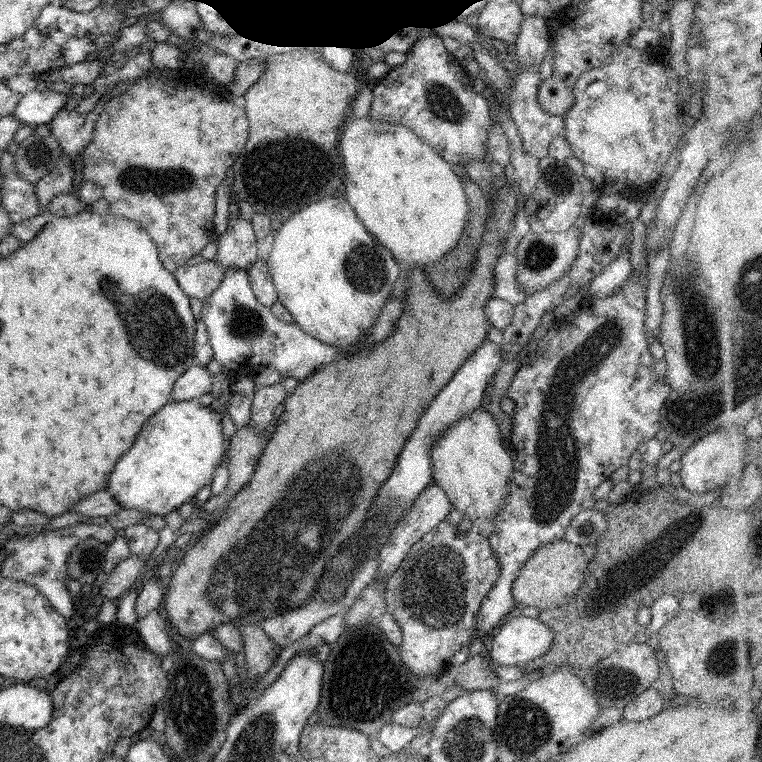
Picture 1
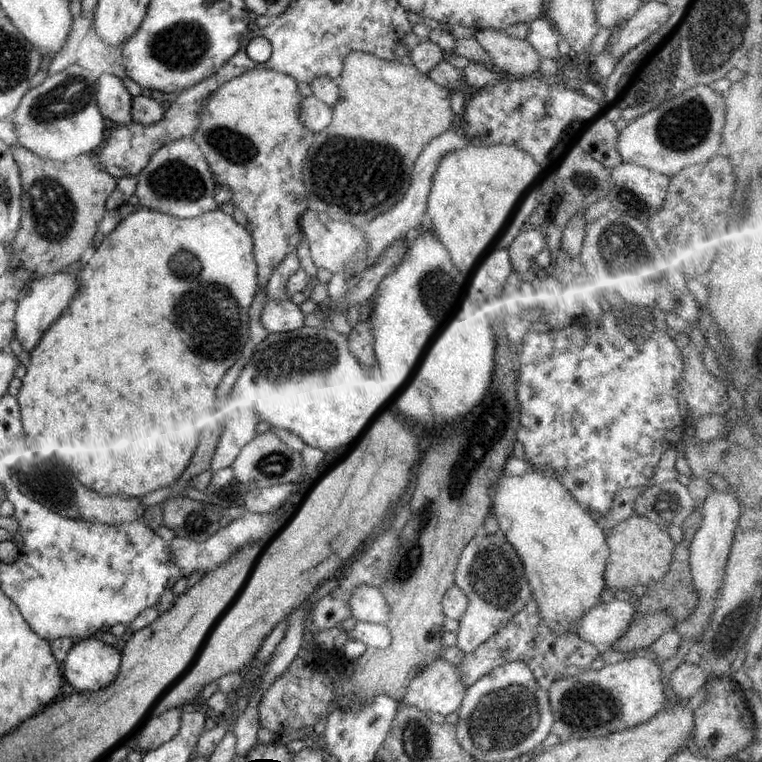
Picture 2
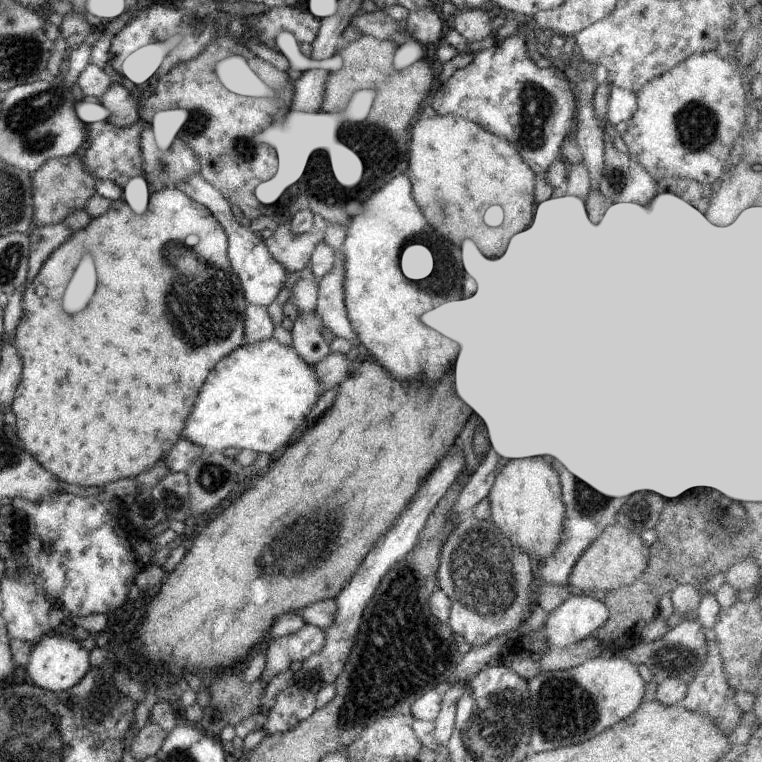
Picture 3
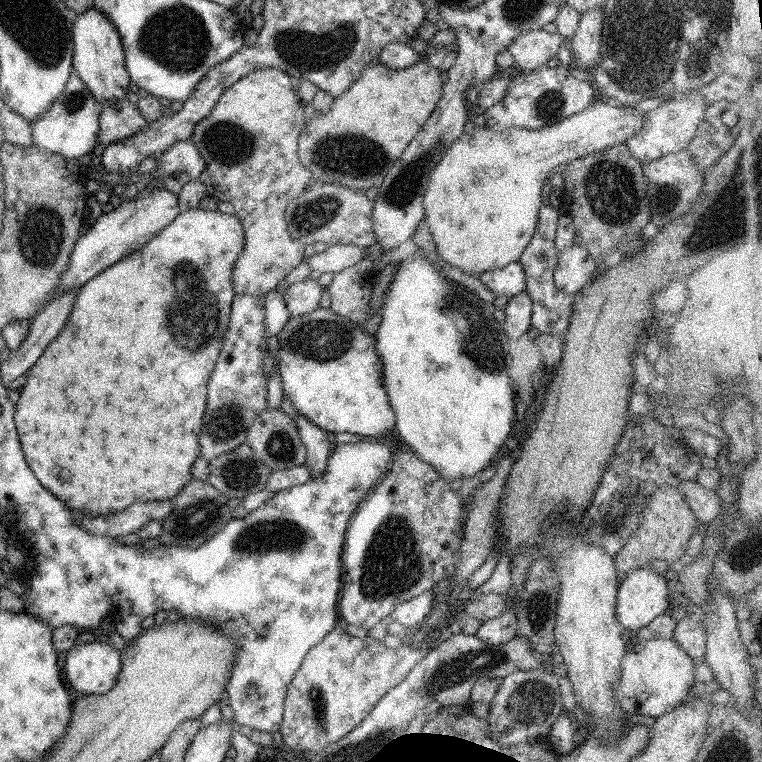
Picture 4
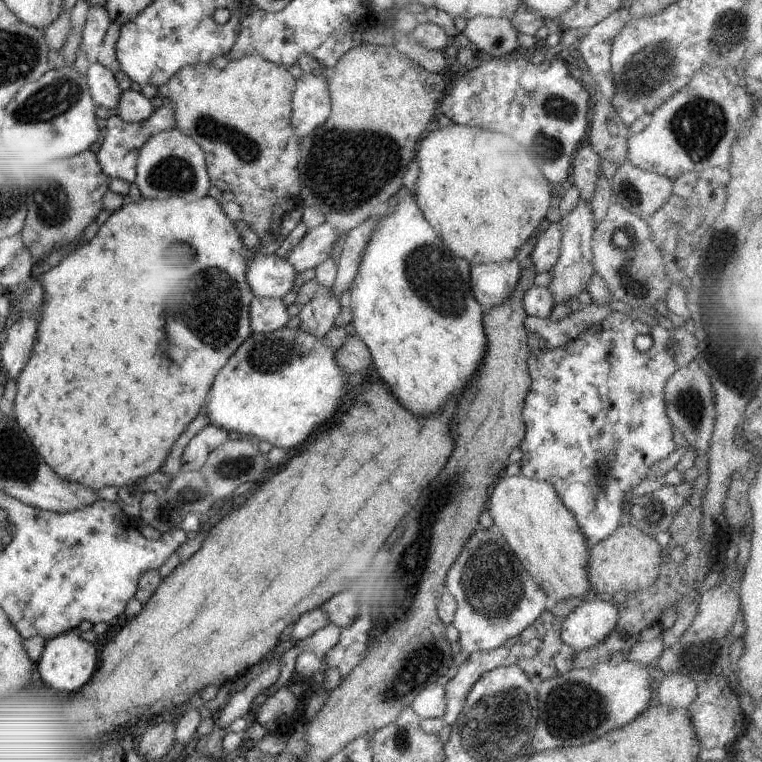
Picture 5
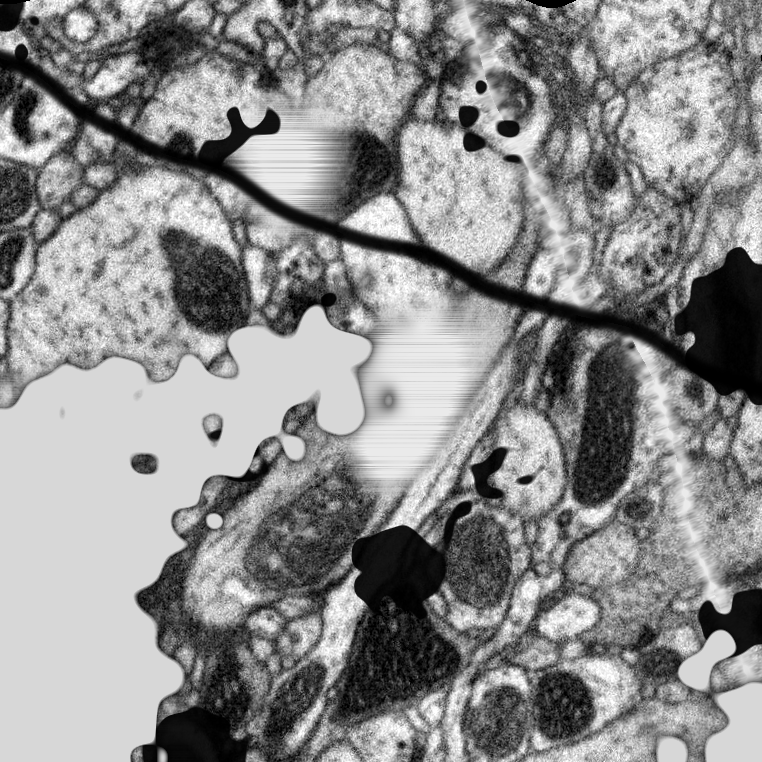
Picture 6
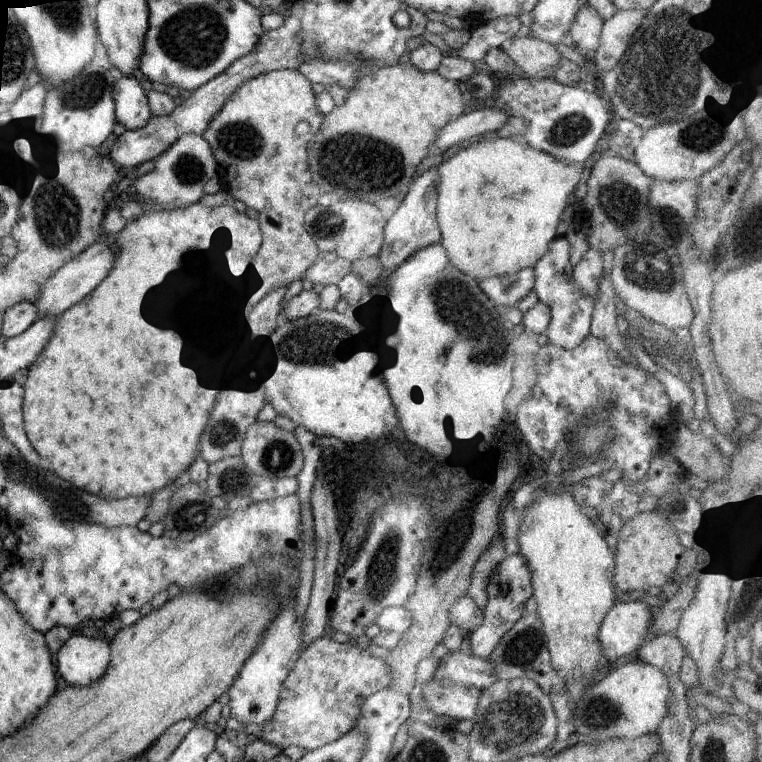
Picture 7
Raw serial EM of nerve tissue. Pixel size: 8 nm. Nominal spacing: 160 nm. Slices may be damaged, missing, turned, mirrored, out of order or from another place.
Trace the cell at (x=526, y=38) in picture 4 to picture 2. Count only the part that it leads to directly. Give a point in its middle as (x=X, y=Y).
(x=513, y=57)

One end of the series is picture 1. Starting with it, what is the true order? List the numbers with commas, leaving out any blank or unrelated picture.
1, 6, 3, 5, 2, 7, 4

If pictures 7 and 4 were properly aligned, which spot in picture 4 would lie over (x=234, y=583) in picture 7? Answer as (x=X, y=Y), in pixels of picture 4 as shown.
(x=234, y=582)

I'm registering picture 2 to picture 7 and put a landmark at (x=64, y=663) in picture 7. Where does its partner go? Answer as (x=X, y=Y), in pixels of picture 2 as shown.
(x=80, y=668)

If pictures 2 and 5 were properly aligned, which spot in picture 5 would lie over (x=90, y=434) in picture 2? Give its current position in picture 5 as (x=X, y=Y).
(x=89, y=424)

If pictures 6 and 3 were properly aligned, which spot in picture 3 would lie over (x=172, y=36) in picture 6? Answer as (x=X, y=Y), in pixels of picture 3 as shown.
(x=177, y=17)

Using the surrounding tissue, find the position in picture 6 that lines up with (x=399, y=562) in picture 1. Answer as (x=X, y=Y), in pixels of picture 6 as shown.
(x=437, y=534)

